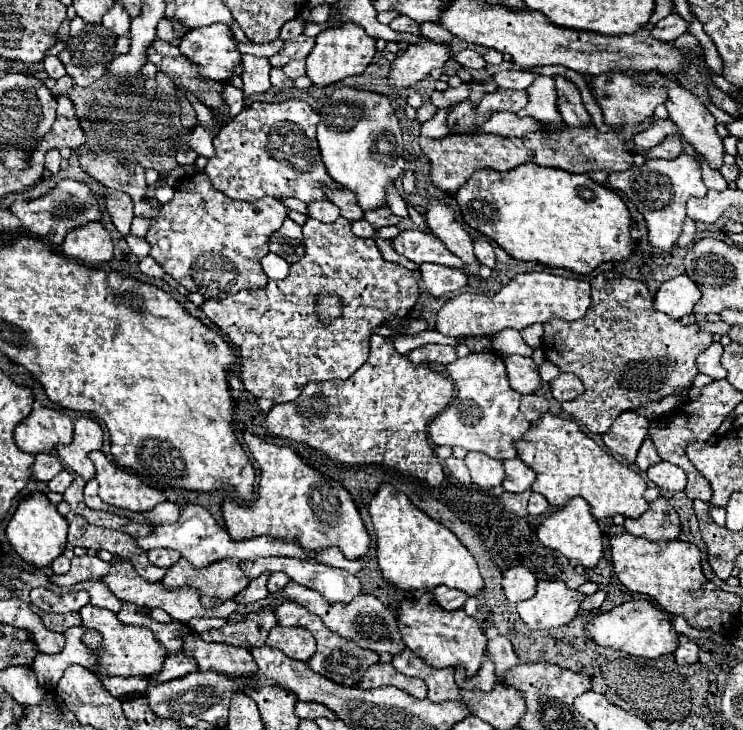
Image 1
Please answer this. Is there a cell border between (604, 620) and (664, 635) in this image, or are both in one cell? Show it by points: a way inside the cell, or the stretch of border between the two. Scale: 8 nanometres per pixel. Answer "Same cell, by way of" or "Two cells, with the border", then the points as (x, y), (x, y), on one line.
Same cell, by way of (660, 632)

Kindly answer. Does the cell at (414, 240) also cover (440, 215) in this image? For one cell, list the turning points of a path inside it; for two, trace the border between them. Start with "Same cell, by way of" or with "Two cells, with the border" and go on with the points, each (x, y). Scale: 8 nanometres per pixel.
Two cells, with the border (431, 232), (463, 263), (471, 264), (478, 262)

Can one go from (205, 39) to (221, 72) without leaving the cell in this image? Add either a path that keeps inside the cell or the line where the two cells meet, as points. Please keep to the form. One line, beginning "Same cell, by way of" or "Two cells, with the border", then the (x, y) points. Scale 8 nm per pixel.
Same cell, by way of (218, 54)

